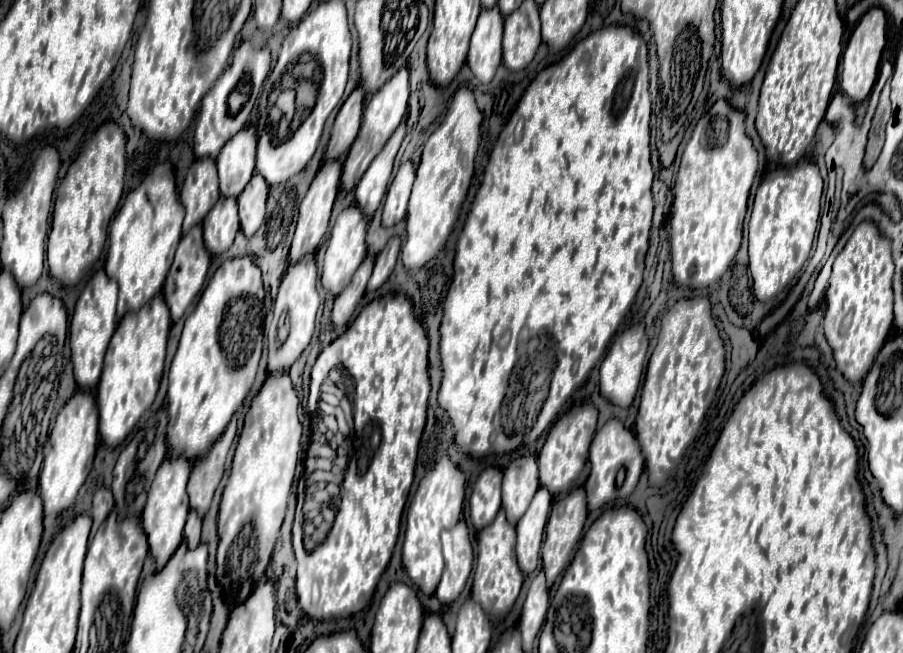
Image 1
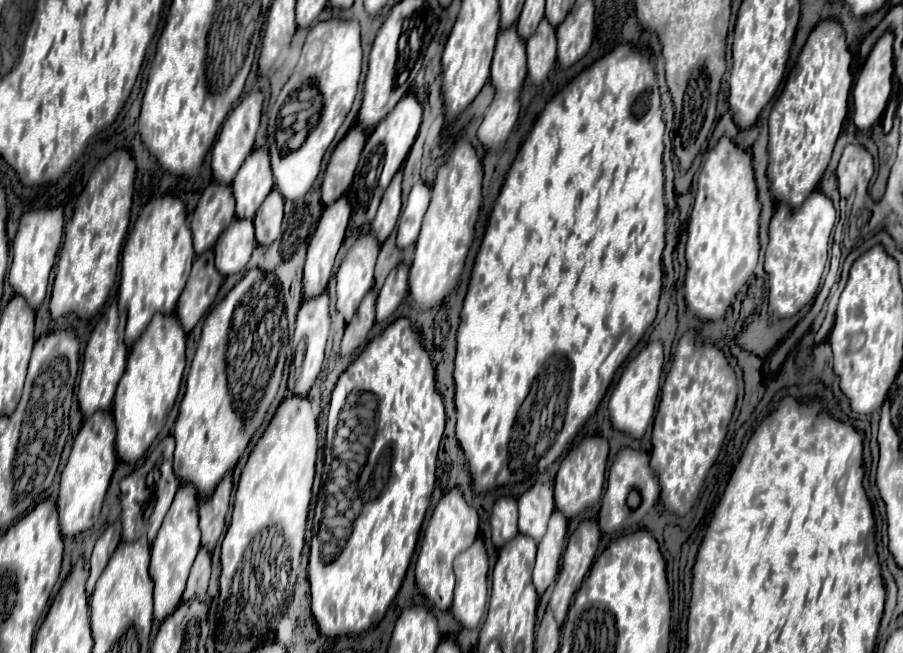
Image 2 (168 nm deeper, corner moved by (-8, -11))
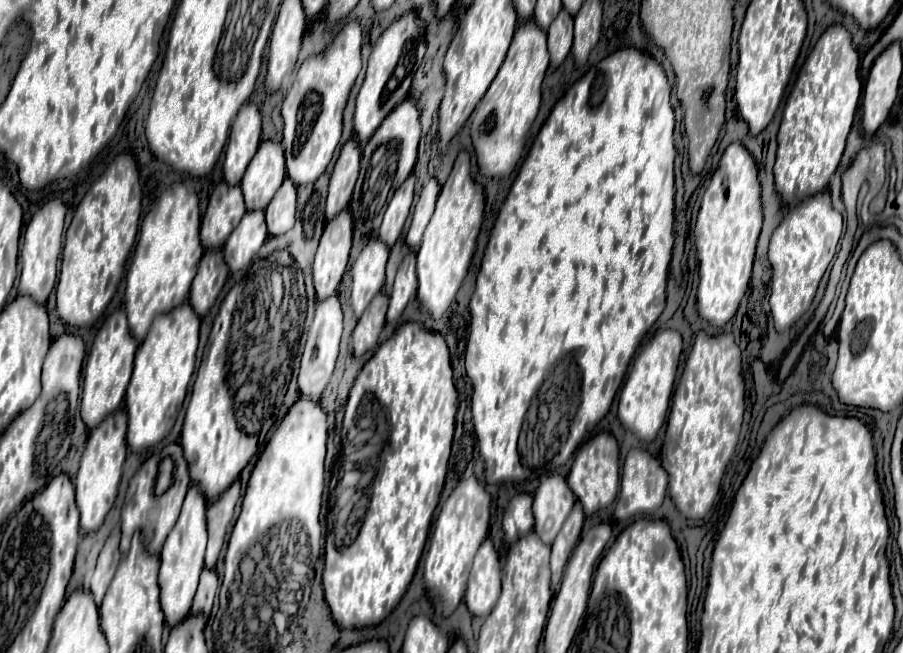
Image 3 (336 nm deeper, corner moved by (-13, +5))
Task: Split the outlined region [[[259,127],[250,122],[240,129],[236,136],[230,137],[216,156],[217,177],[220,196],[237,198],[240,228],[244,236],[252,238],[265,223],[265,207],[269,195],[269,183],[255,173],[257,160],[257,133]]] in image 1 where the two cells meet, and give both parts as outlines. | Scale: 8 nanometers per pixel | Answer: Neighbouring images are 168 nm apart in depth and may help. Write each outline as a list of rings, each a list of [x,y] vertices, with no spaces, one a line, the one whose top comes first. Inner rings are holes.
[[[250,122],[230,137],[216,156],[220,196],[237,198],[255,173],[257,133],[259,127]]]
[[[253,174],[241,195],[237,197],[240,228],[244,236],[252,238],[265,223],[265,207],[269,195],[269,183],[264,177]]]

